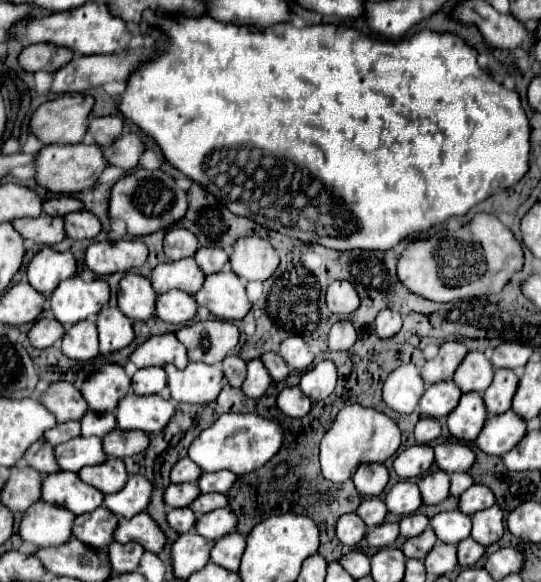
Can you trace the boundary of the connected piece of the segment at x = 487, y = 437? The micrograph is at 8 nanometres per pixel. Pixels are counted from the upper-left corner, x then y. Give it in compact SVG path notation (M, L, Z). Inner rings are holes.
M513 410L505 414L489 416L483 430L475 438L475 446L485 454L503 456L525 436L525 420L521 420Z

